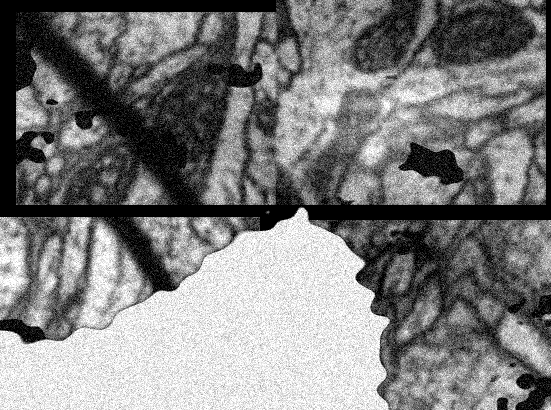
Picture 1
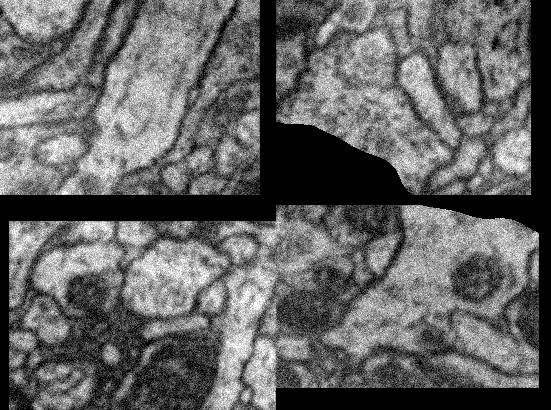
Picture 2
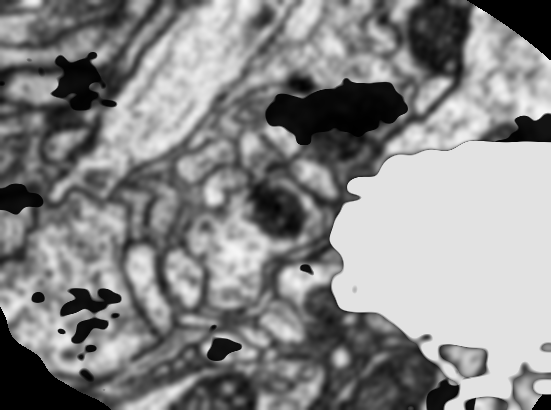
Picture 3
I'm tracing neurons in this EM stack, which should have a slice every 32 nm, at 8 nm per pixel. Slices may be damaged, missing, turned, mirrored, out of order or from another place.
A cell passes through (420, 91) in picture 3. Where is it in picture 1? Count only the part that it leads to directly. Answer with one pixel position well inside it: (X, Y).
(287, 55)

